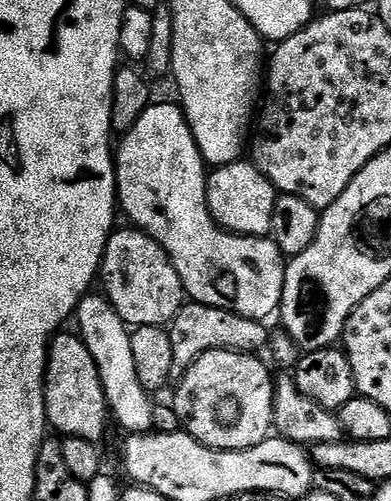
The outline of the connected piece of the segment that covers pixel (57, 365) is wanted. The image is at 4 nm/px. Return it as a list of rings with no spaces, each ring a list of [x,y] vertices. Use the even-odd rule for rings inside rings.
[[[59,331],[50,340],[46,364],[46,420],[63,438],[79,437],[101,442],[108,425],[108,406],[100,371],[77,332]]]

